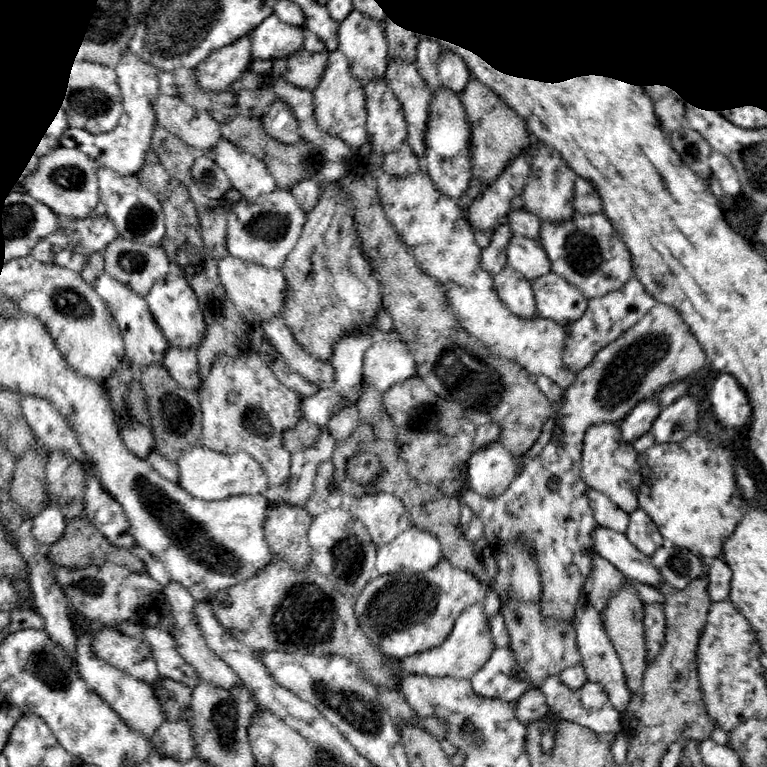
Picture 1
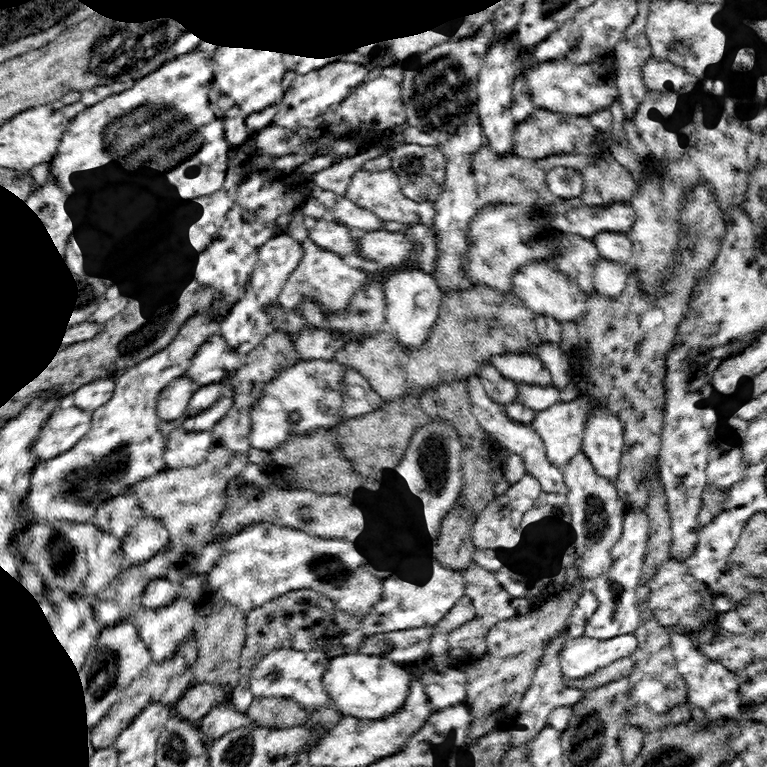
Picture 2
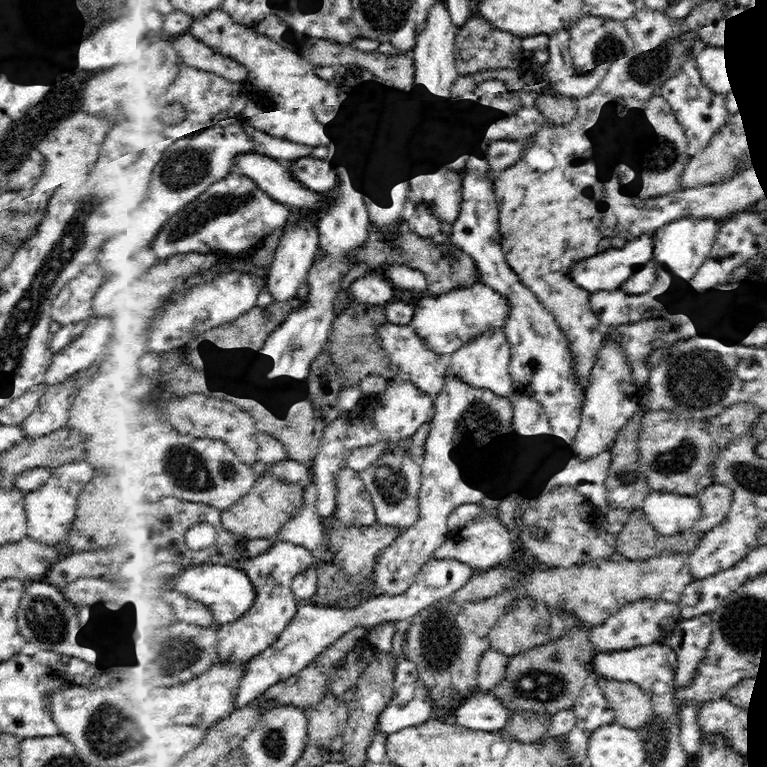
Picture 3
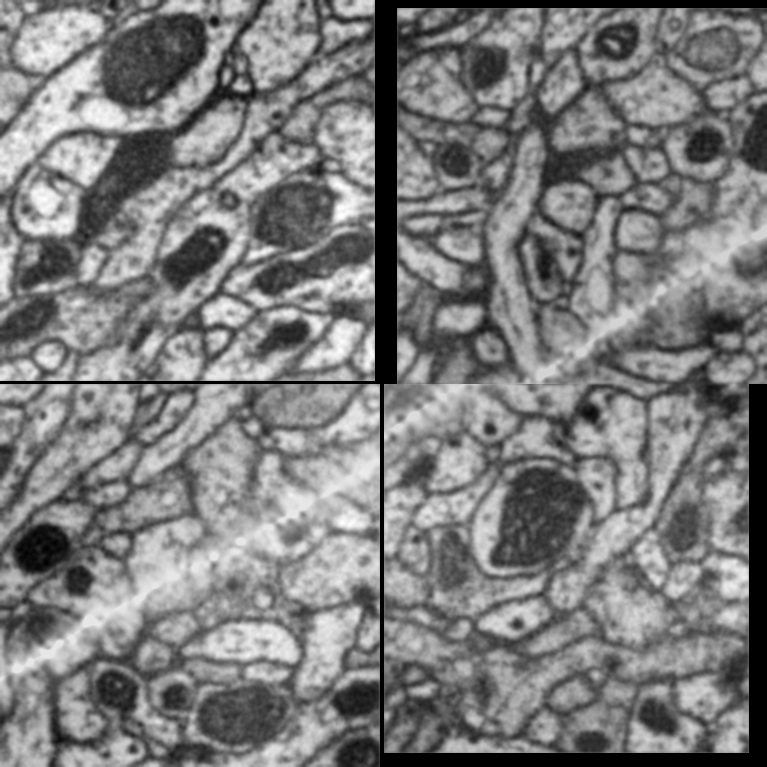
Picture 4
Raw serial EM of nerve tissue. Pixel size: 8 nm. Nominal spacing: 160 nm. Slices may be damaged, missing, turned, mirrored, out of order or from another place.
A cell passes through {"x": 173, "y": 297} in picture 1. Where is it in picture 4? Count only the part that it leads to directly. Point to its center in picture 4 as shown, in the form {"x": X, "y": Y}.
{"x": 245, "y": 641}

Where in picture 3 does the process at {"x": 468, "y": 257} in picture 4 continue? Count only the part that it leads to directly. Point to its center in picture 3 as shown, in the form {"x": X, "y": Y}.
{"x": 317, "y": 176}

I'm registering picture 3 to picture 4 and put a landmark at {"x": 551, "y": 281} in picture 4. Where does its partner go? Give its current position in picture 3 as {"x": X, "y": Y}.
{"x": 428, "y": 211}

